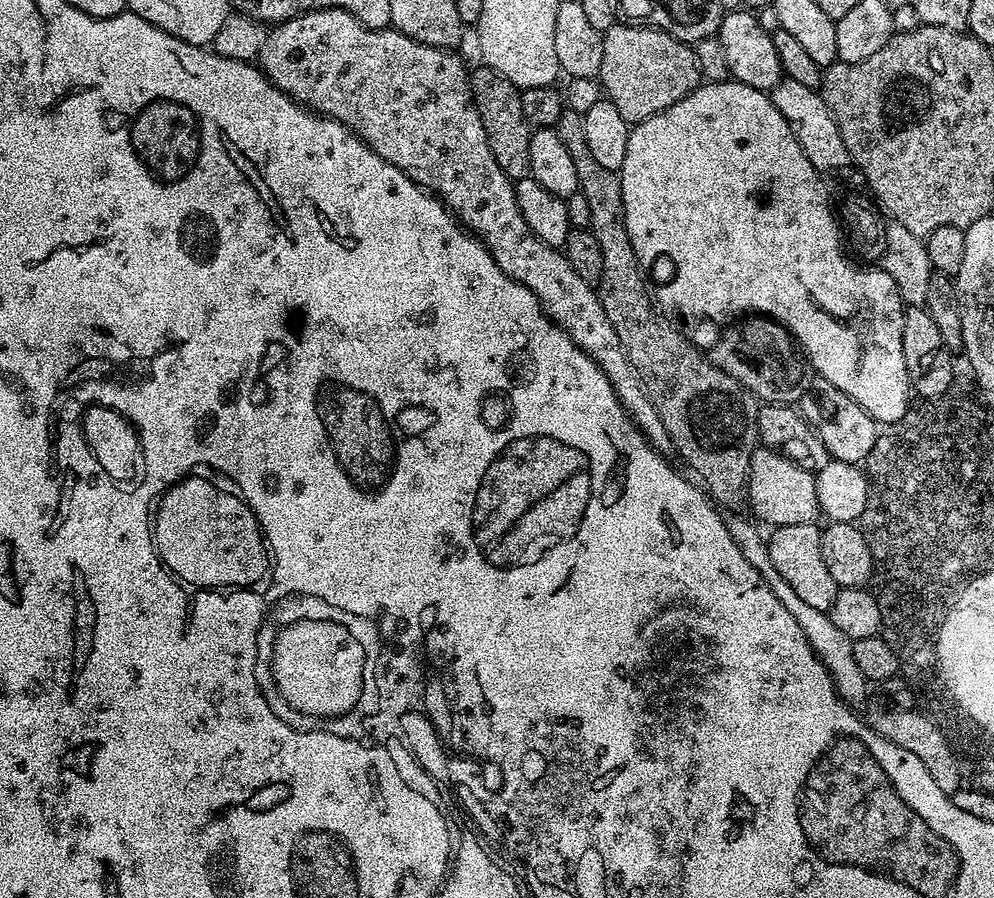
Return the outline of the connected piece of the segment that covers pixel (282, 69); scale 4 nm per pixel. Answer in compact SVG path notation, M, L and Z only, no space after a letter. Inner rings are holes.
M323 8L317 12L303 12L300 16L295 16L289 20L281 20L269 31L266 42L262 46L258 57L258 67L261 72L267 76L268 80L278 90L282 90L291 100L304 105L306 108L311 108L317 114L332 117L333 120L342 122L355 134L366 146L370 146L370 150L374 150L374 154L378 154L386 162L390 162L394 166L398 166L398 170L402 170L416 184L420 184L426 191L437 196L440 201L448 207L449 212L486 246L486 250L494 258L494 262L498 262L498 266L508 275L511 280L518 282L522 286L526 286L526 290L530 290L538 298L538 302L543 306L544 312L548 315L548 319L563 330L564 333L575 342L590 359L596 363L602 370L602 374L606 374L606 378L610 382L610 386L614 386L614 394L620 399L620 404L627 410L628 417L636 423L640 428L648 443L659 452L665 454L673 451L672 439L666 430L666 426L662 426L662 418L658 414L658 410L650 402L650 398L644 392L642 382L638 378L638 374L634 370L634 366L630 366L630 362L626 358L626 354L622 350L622 342L618 342L618 334L614 334L614 326L610 326L610 318L606 318L606 310L602 310L602 302L598 295L597 289L593 285L582 282L582 278L578 278L578 273L574 271L574 266L570 266L570 262L565 258L563 251L558 248L546 246L546 242L542 242L542 238L538 238L534 234L534 230L530 230L530 226L526 226L526 218L522 218L522 210L518 210L518 202L516 201L516 185L507 174L502 170L502 166L498 166L498 162L494 162L494 154L490 150L490 142L486 142L486 130L482 130L482 118L478 114L476 105L472 99L472 85L470 83L470 72L462 61L456 57L455 51L446 48L435 48L429 44L423 44L417 40L406 38L406 34L397 32L395 28L389 26L387 28L367 28L365 24L360 24L358 18L354 18L346 10L341 8Z

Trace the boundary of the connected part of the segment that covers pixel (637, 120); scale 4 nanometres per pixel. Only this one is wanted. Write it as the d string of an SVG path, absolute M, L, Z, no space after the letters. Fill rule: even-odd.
M617 22L609 32L603 33L602 66L599 81L603 95L617 108L618 114L626 118L630 126L641 124L646 118L674 106L686 94L700 87L702 77L696 61L696 53L683 40L674 38L660 28L641 26L636 22Z

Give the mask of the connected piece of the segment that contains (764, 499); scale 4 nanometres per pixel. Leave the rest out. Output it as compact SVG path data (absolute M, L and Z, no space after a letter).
M757 446L750 458L746 504L752 507L751 515L757 521L765 520L768 526L811 524L821 515L815 475L790 462L781 452L763 446Z

